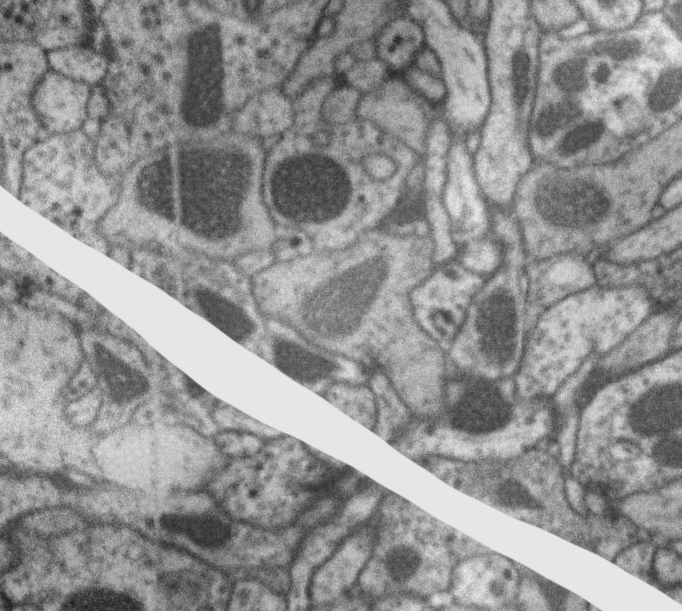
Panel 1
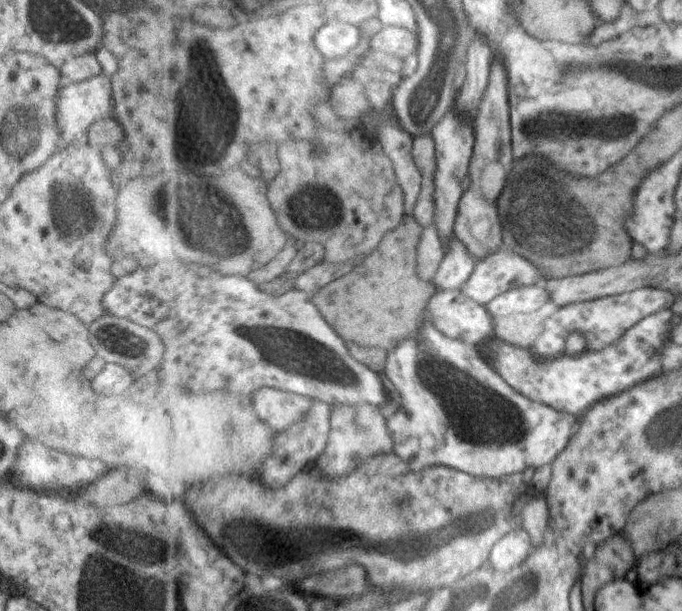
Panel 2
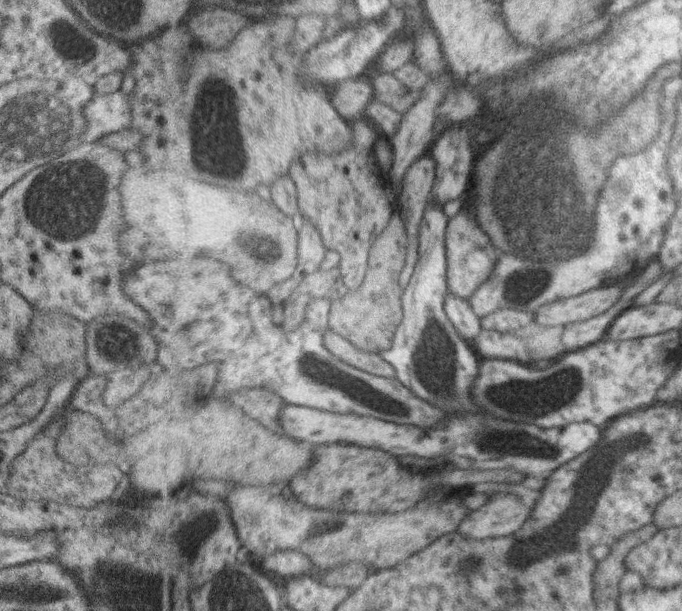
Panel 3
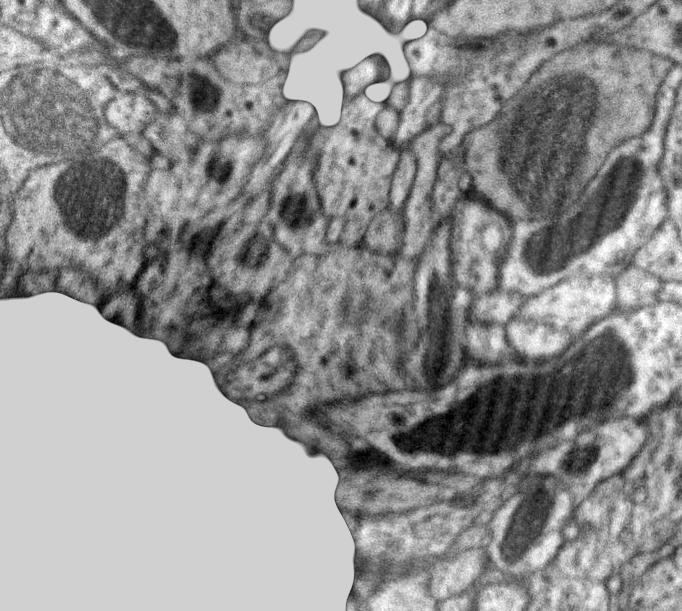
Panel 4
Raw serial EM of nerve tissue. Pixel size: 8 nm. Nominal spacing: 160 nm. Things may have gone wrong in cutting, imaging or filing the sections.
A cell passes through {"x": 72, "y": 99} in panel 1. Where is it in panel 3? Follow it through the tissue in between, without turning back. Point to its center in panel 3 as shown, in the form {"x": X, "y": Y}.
{"x": 106, "y": 113}

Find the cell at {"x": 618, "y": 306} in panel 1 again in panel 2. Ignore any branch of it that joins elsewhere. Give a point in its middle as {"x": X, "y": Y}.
{"x": 602, "y": 321}

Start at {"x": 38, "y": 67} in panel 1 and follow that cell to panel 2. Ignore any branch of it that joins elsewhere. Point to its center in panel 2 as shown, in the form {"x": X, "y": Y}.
{"x": 15, "y": 119}

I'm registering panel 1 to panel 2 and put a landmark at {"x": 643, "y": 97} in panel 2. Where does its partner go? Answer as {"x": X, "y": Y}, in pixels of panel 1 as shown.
{"x": 655, "y": 78}

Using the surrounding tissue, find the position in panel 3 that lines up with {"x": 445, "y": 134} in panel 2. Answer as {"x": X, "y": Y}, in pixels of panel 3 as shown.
{"x": 429, "y": 152}

